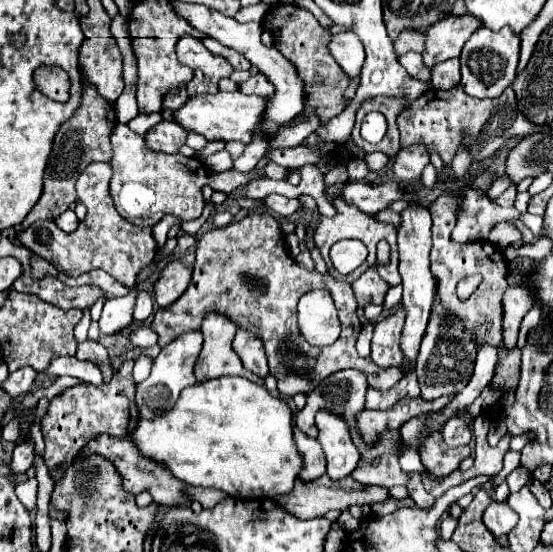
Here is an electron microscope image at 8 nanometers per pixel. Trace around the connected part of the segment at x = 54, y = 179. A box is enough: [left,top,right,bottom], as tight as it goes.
[21,86,117,228]

